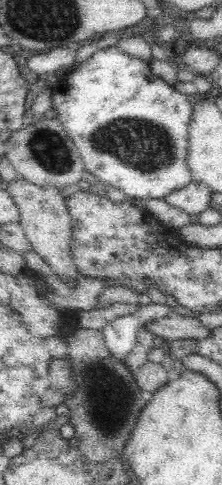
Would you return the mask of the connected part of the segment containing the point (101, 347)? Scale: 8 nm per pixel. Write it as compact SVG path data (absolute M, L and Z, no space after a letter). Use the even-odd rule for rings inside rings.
M75 326L71 331L68 332L63 340L67 342L66 361L70 363L68 365L68 367L70 367L68 370L70 382L72 383L72 390L71 395L64 395L62 403L65 405L65 407L69 407L69 409L67 409L66 415L67 423L69 423L69 425L71 425L73 428L73 439L75 439L77 442L76 448L81 452L82 457L84 457L89 463L92 463L93 465L101 465L101 463L105 463L105 461L109 461L109 459L117 459L117 457L122 454L123 447L125 447L125 445L128 445L129 438L131 437L131 432L133 431L135 425L137 425L139 414L141 413L141 410L146 403L145 398L143 398L143 393L141 392L142 389L139 387L139 384L137 384L136 374L133 374L133 372L125 364L125 360L119 360L115 358L115 356L113 356L113 353L109 351L102 330L94 331L92 329L79 328Z

